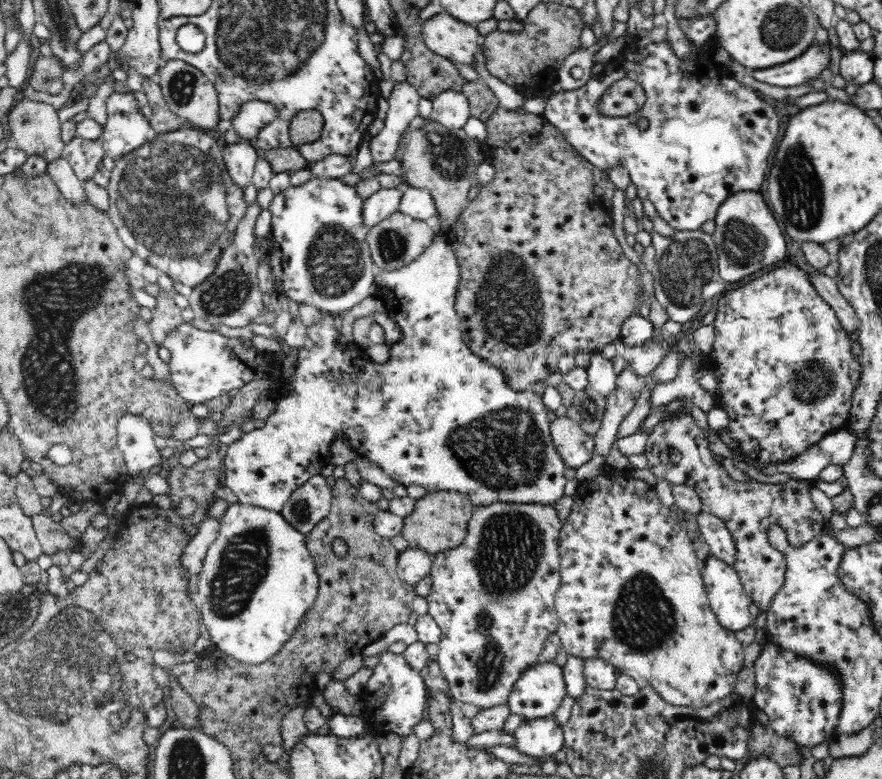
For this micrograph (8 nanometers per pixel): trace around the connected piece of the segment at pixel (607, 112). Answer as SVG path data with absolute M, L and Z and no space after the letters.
M622 79L612 84L599 100L599 110L605 117L628 117L638 113L647 96L635 80Z

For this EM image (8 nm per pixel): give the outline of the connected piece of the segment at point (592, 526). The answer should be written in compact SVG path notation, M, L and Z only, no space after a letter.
M605 466L590 480L582 481L573 496L571 511L562 523L560 530L560 586L555 594L558 628L556 634L561 642L561 650L568 655L580 659L601 658L613 664L621 673L627 674L641 685L650 685L668 704L674 706L708 706L735 690L736 676L742 670L742 645L734 631L722 626L711 609L709 598L699 567L699 557L696 556L693 545L685 528L670 515L670 507L664 506L654 491L654 486L636 479L632 474Z

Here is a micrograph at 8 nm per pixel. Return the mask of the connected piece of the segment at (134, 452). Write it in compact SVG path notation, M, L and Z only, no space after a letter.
M125 415L117 422L117 445L123 454L128 476L162 465L164 458L154 443L151 424L140 415Z

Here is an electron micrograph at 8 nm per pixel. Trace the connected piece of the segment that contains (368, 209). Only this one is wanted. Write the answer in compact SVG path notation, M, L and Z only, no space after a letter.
M403 187L398 189L380 189L362 202L362 223L370 230L380 221L398 211Z

